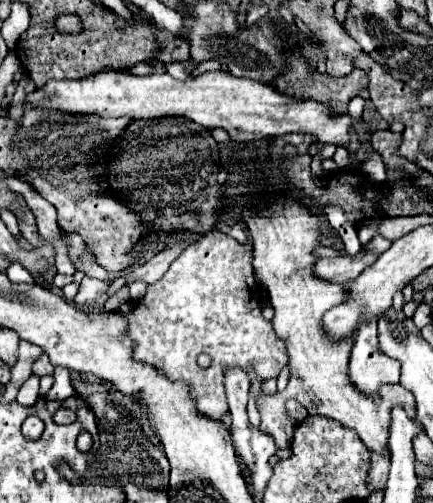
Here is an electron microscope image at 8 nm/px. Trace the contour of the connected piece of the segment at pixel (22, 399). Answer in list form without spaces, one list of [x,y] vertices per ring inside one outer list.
[[[30,376],[18,390],[16,402],[22,406],[32,406],[38,400],[38,384],[40,384],[40,380],[36,376]]]

